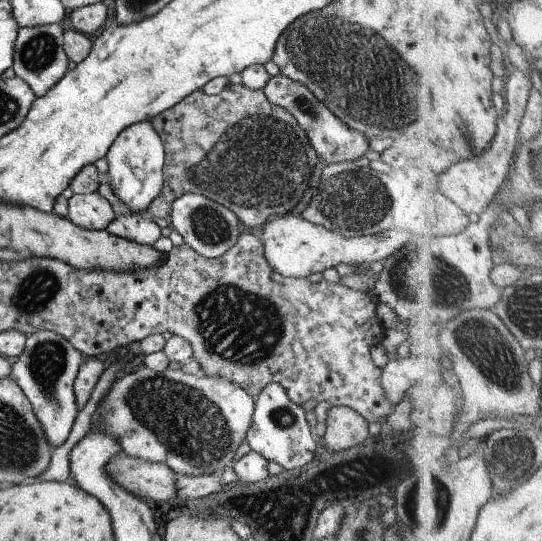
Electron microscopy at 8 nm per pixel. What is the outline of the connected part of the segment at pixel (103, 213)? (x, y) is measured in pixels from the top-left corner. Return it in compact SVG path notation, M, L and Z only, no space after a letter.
M97 191L89 194L73 194L67 199L67 217L75 226L85 230L104 230L114 219L108 201Z

